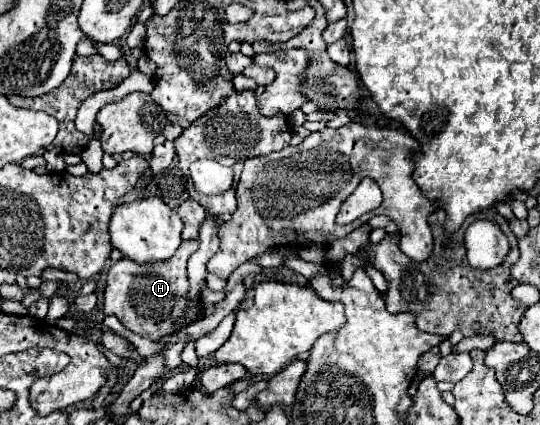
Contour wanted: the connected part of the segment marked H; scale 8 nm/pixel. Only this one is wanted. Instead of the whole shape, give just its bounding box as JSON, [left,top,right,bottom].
[104,242,198,338]

